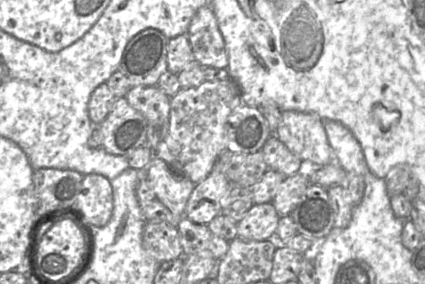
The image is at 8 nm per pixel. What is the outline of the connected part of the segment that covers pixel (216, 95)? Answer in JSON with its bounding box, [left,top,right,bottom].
[154,79,242,183]

